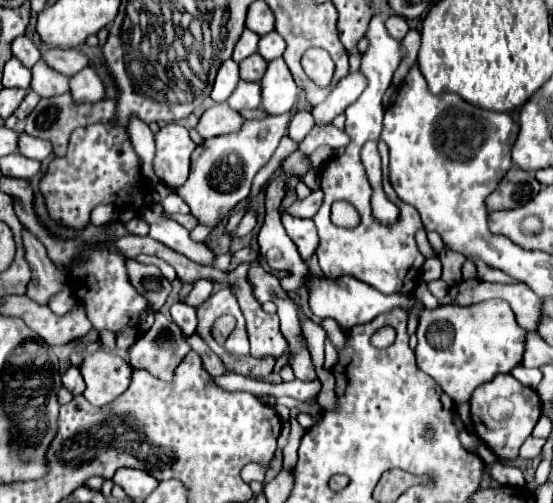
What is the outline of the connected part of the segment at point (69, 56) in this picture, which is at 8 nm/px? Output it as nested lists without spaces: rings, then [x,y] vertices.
[[[50,48],[48,52],[42,54],[44,62],[48,62],[50,66],[54,66],[54,70],[66,74],[66,76],[74,76],[78,74],[82,68],[88,66],[88,56],[80,50],[62,50],[62,48]]]

